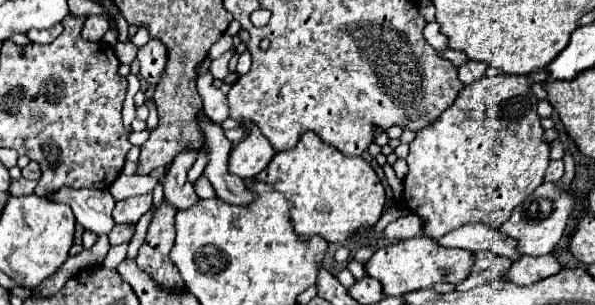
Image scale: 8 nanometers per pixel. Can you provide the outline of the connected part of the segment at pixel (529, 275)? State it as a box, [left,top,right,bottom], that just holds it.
[502,253,562,285]

